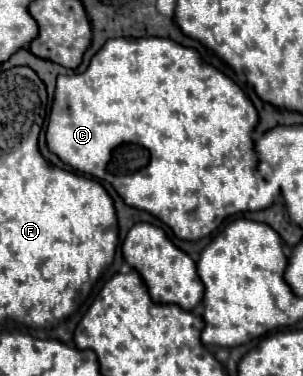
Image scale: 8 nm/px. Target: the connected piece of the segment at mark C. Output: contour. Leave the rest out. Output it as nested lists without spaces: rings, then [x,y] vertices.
[[[114,38],[114,40],[108,40],[94,54],[88,68],[82,74],[56,78],[54,102],[52,102],[52,110],[50,110],[48,126],[46,126],[46,144],[48,144],[50,152],[54,152],[70,168],[74,168],[82,174],[88,174],[100,182],[108,182],[128,206],[144,210],[156,218],[160,218],[160,214],[162,214],[162,222],[174,232],[176,238],[200,240],[200,238],[208,236],[210,232],[214,232],[228,216],[238,214],[238,212],[246,212],[246,210],[250,210],[250,212],[264,210],[280,194],[278,188],[272,188],[270,184],[262,182],[262,178],[256,176],[258,158],[254,154],[254,144],[250,138],[256,122],[258,122],[256,108],[244,96],[244,92],[228,76],[224,76],[220,70],[204,64],[196,50],[184,48],[168,38]]]

